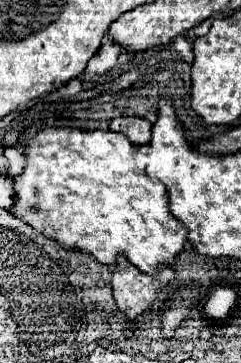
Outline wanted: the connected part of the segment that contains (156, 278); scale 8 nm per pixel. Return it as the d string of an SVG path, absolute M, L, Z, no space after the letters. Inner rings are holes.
M119 255L111 277L117 307L129 319L135 319L137 315L149 311L151 303L157 297L159 287L165 287L167 281L173 279L173 275L175 275L173 269L167 265L159 267L157 275L145 275L135 265L131 265L125 255Z

